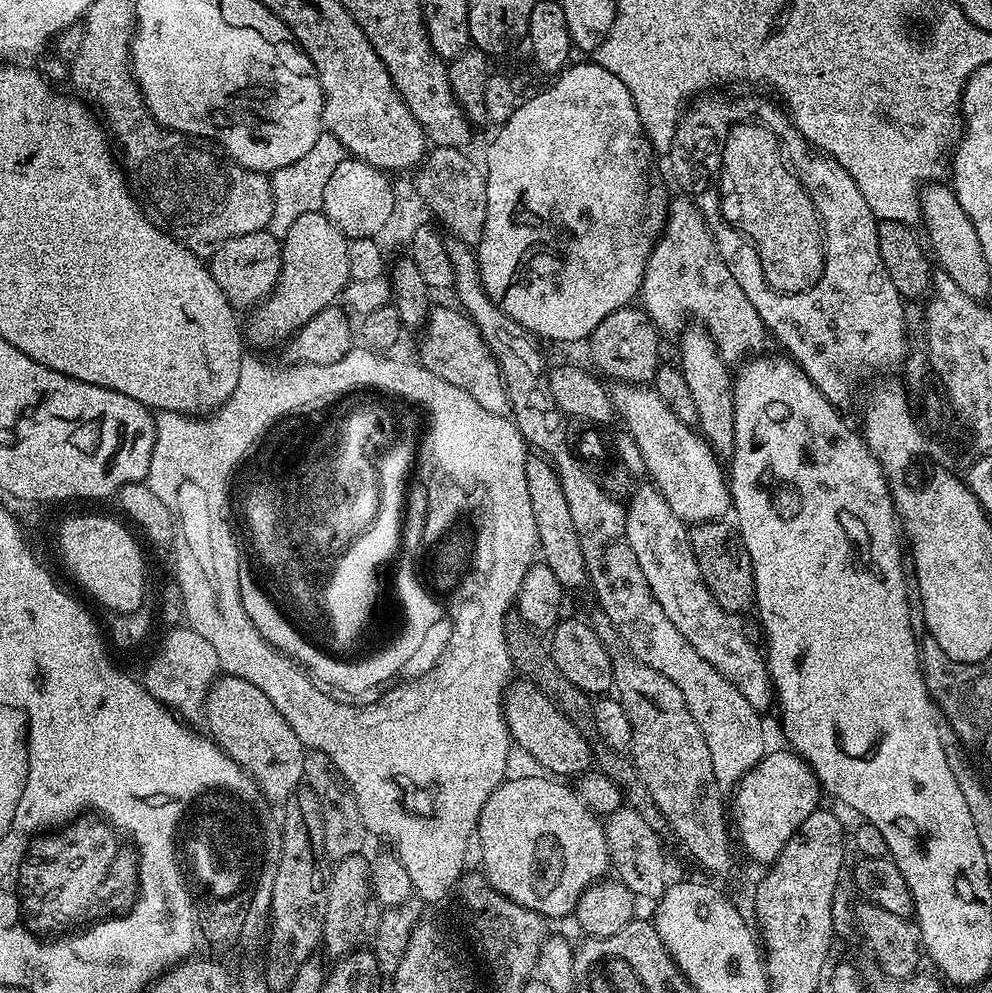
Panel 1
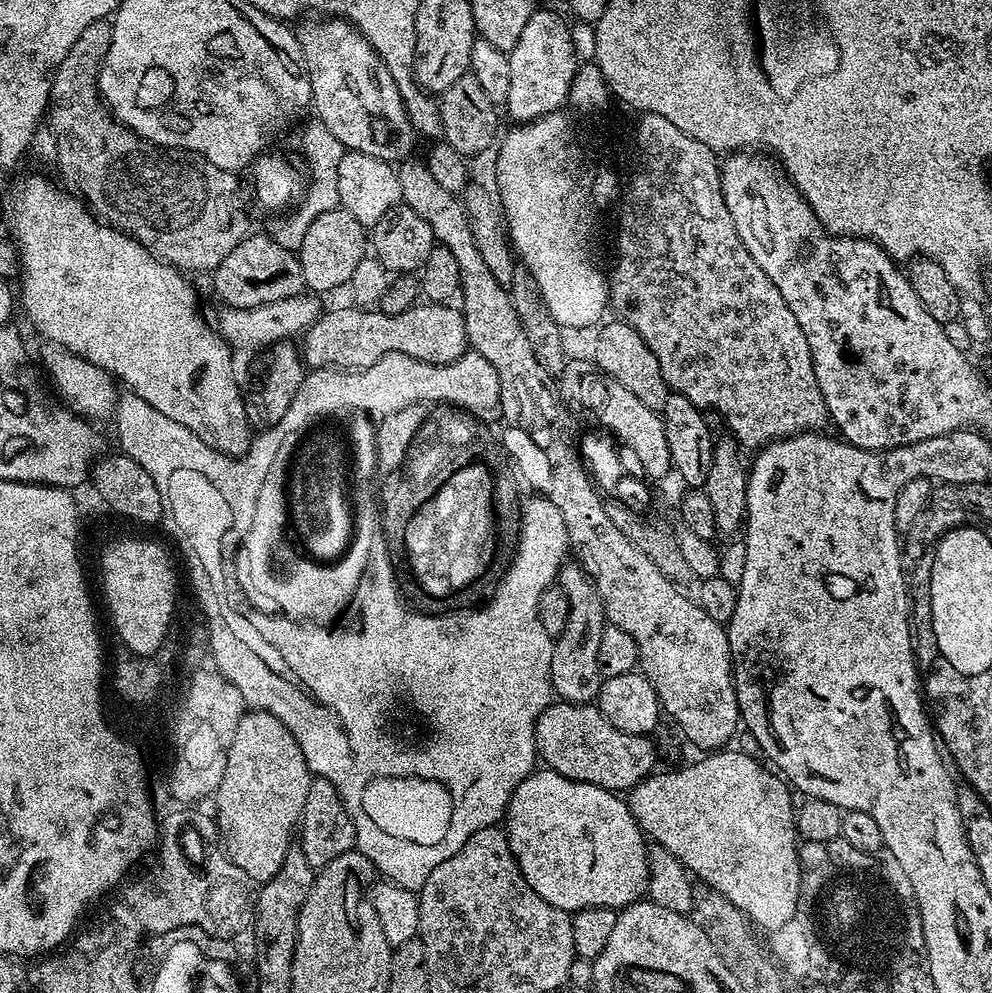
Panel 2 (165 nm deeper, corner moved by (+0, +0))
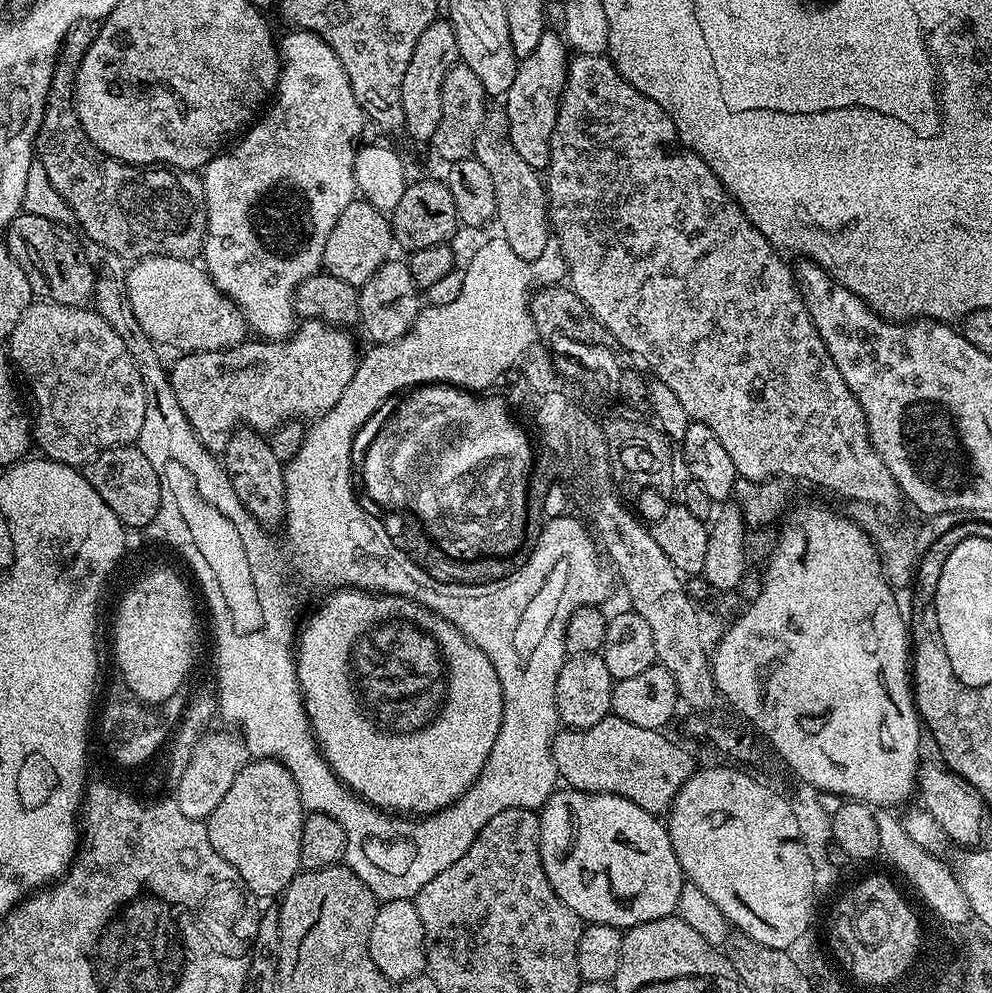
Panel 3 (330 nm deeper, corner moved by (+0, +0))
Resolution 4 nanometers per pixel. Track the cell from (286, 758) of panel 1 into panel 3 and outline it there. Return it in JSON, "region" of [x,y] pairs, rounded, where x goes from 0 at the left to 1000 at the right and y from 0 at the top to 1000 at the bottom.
{"region":[[[251,764],[250,770],[236,783],[236,792],[228,796],[224,808],[216,812],[208,827],[210,831],[210,843],[228,868],[240,876],[240,880],[248,888],[248,892],[255,902],[281,903],[290,890],[304,877],[302,873],[302,857],[304,856],[304,832],[308,815],[304,804],[300,800],[300,792],[288,771],[284,771],[278,765]]]}

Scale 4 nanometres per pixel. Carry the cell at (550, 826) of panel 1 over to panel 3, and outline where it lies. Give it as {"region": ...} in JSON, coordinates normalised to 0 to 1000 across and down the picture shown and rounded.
{"region":[[[561,796],[548,809],[543,823],[544,846],[549,851],[565,850],[573,842],[573,863],[570,866],[549,864],[546,876],[558,900],[563,900],[563,904],[571,908],[571,912],[575,912],[586,926],[632,937],[680,919],[683,900],[688,900],[692,883],[683,868],[683,860],[679,860],[670,827],[665,822],[655,820],[647,816],[647,812],[639,812],[639,808],[619,800]]]}

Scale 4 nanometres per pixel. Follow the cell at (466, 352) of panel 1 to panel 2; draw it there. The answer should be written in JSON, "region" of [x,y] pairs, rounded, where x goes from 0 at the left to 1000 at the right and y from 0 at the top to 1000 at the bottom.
{"region":[[[419,304],[407,315],[394,318],[367,308],[327,312],[305,335],[304,358],[311,372],[362,373],[377,369],[389,356],[400,354],[430,367],[457,367],[473,353],[470,324],[463,309]]]}

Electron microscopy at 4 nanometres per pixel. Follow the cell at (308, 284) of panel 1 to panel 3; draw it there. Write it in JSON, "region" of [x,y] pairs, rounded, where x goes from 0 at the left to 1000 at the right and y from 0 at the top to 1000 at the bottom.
{"region":[[[360,199],[345,211],[341,224],[337,224],[337,232],[333,232],[333,240],[329,240],[325,270],[330,277],[345,280],[345,284],[353,284],[353,288],[361,292],[396,257],[395,250],[397,243],[392,219],[373,207],[373,203]]]}

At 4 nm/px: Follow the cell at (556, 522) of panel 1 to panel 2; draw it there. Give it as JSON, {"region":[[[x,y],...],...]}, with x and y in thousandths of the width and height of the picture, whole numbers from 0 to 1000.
{"region":[[[573,566],[566,571],[563,590],[575,606],[575,618],[571,622],[567,638],[559,641],[556,650],[554,667],[556,695],[566,706],[574,709],[596,709],[605,697],[607,684],[603,651],[607,651],[607,638],[611,631],[609,607],[597,588],[597,583],[590,578],[584,567]]]}

